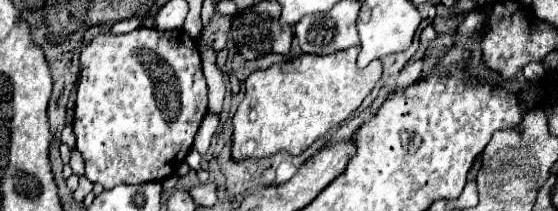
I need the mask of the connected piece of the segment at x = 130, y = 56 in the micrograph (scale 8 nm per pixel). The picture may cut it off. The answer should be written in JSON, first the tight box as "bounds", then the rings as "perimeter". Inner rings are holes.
{"bounds":[74,29,208,189],"perimeter":[[[136,29],[126,35],[100,33],[80,53],[78,97],[74,107],[76,149],[86,163],[86,177],[112,189],[120,183],[138,185],[160,181],[176,173],[192,149],[194,135],[208,111],[208,85],[202,73],[198,45],[184,29]]]}

